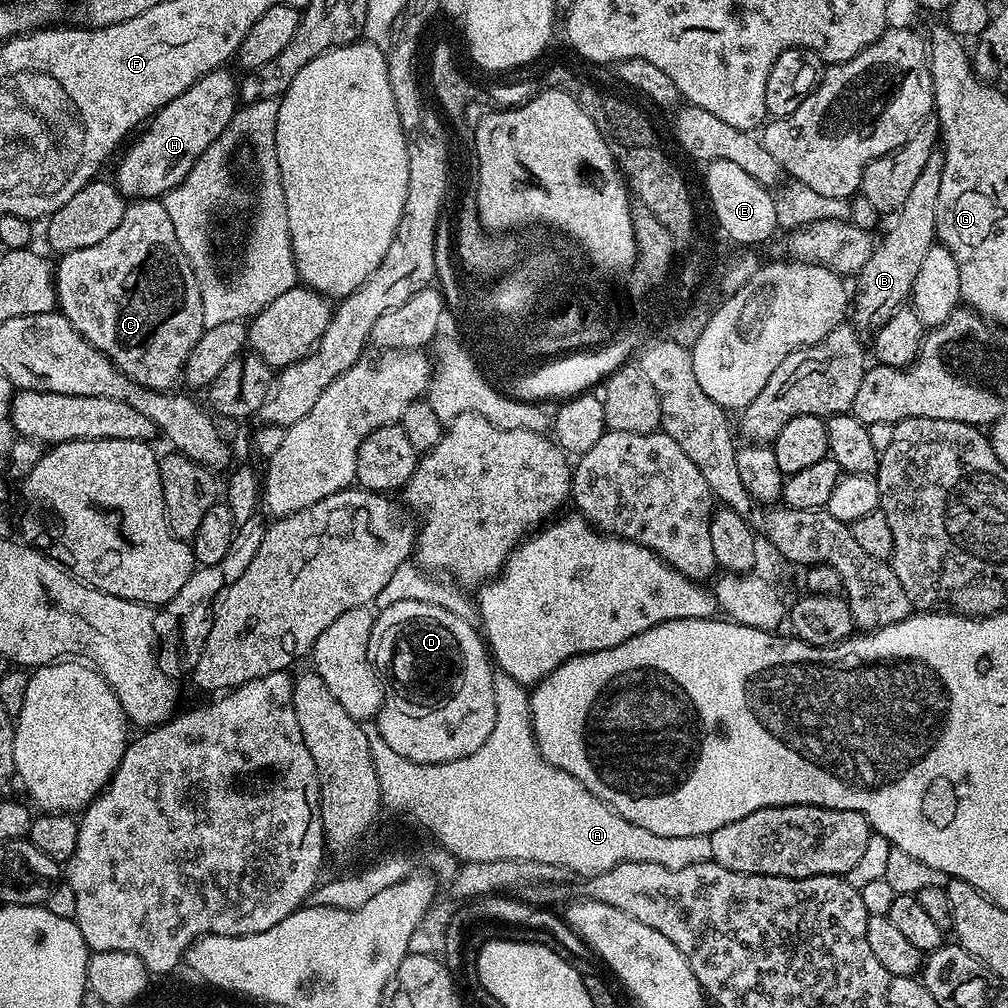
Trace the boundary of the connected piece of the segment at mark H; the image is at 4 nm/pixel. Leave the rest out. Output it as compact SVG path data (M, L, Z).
M217 70L198 78L190 90L178 94L178 98L151 117L143 131L123 149L124 157L114 175L117 190L132 202L163 198L171 188L183 182L194 162L224 133L237 107L238 80L228 70Z

